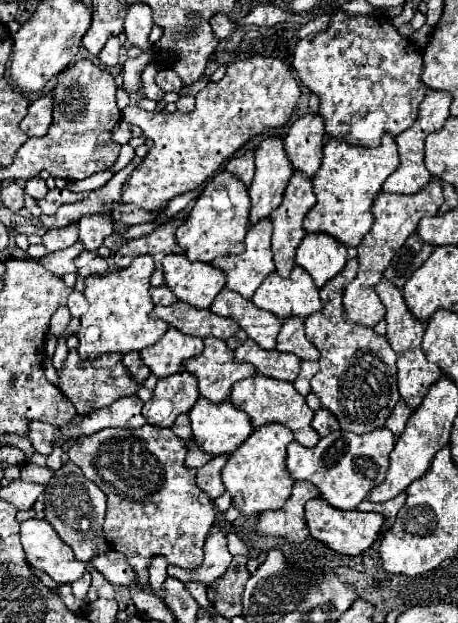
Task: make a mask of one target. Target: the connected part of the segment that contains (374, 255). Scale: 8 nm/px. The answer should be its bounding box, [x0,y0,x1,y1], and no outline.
[344,178,442,326]

